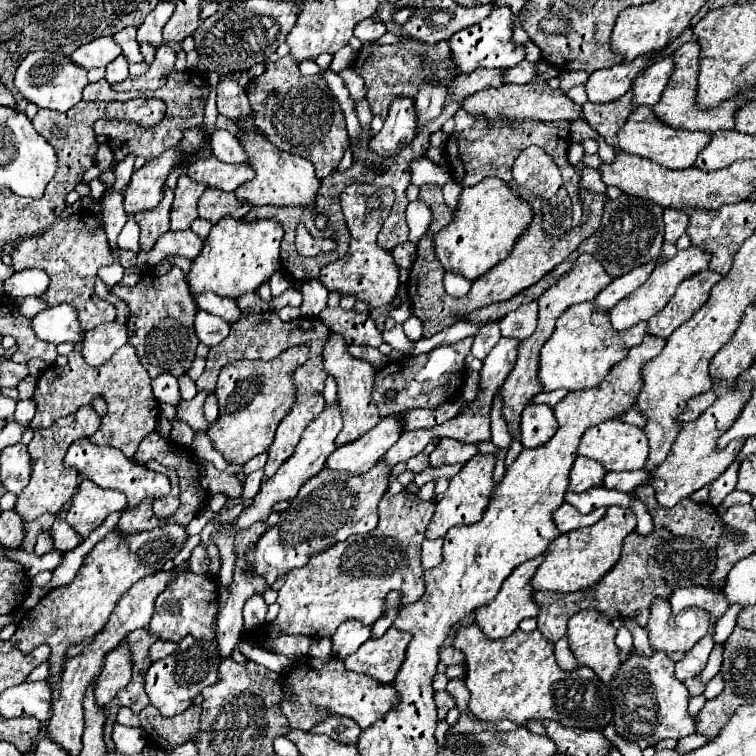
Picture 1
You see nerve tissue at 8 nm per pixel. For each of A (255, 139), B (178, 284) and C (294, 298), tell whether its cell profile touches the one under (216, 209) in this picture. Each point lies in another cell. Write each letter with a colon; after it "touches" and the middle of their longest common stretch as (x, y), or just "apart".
A: touches (242, 200)
B: apart
C: apart

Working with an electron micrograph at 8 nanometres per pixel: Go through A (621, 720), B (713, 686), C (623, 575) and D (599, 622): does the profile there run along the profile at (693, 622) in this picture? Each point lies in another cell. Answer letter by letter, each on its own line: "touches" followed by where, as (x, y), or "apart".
A: touches (661, 650)
B: apart
C: touches (649, 607)
D: apart

